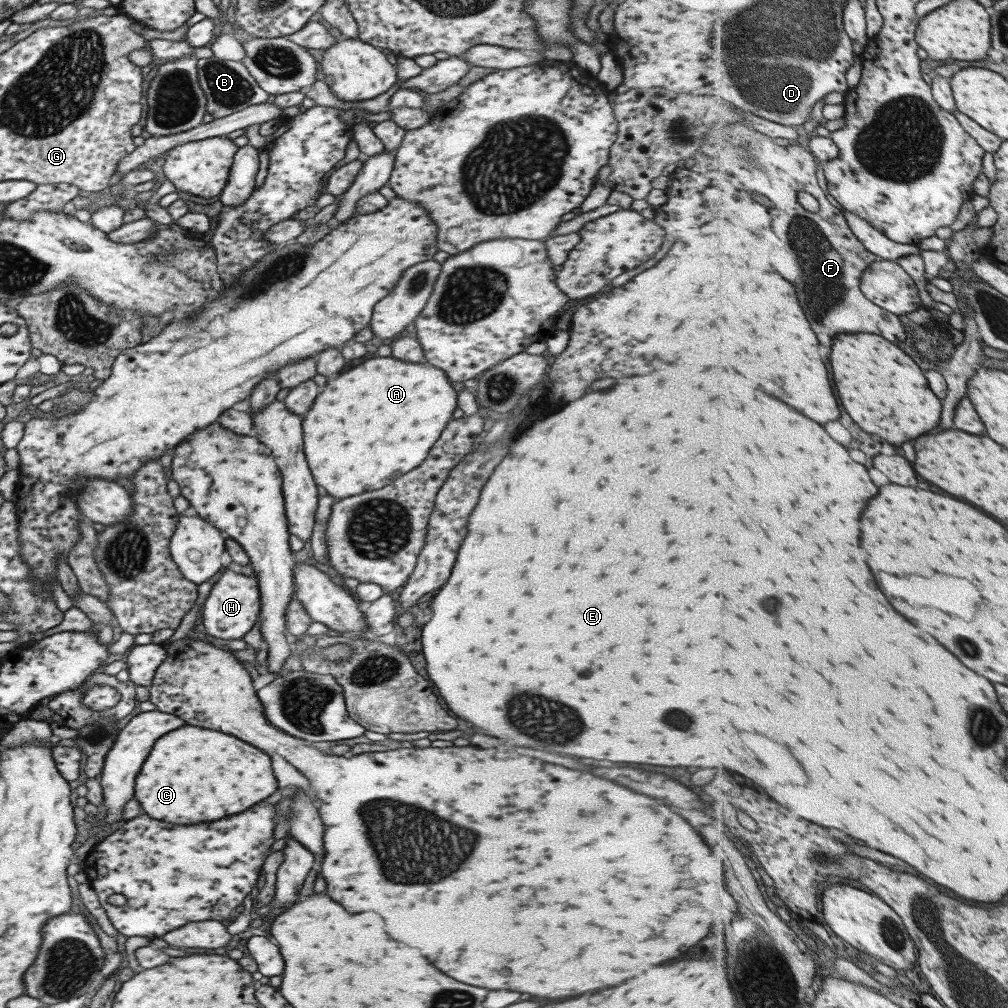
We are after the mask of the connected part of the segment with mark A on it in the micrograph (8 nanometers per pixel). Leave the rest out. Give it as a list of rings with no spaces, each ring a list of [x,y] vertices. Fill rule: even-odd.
[[[376,356],[361,362],[348,372],[332,376],[303,417],[303,450],[308,466],[315,483],[334,498],[380,490],[418,467],[458,406],[458,391],[450,386],[446,372],[428,363],[404,362],[392,356]]]

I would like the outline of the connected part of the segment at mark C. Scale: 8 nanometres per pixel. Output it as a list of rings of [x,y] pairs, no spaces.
[[[182,726],[156,740],[136,776],[134,798],[156,820],[194,824],[238,814],[272,796],[276,784],[268,754],[224,732]]]

